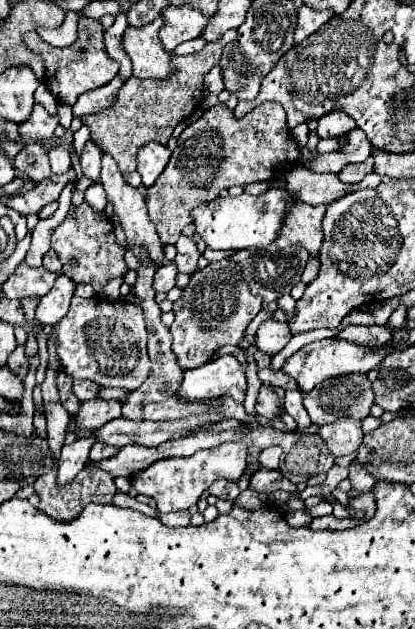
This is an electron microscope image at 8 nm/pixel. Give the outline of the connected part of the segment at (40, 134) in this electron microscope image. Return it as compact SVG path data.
M40 103L34 105L32 115L26 121L18 123L18 131L20 131L22 139L36 141L36 143L48 141L56 127L58 127L58 117L50 117L48 111Z

